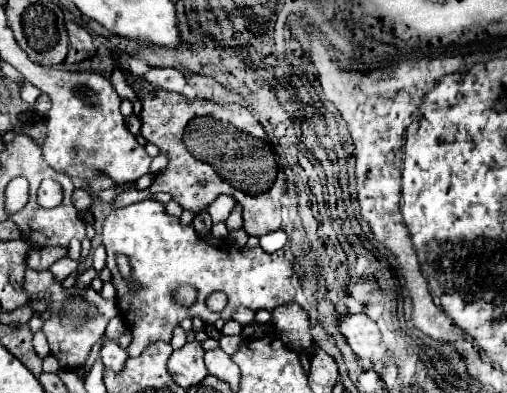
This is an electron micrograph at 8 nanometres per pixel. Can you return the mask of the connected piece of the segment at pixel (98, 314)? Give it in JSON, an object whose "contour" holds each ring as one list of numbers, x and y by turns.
{"contour":[[26,267,26,295,44,297,46,293,50,293,50,319,44,321,42,331,50,343,50,353,54,353,62,369,78,369,86,363,92,345,104,335,108,321,120,313,118,303,116,299,106,301,92,287,64,289,60,281,54,281,54,275,50,271,34,271]]}

